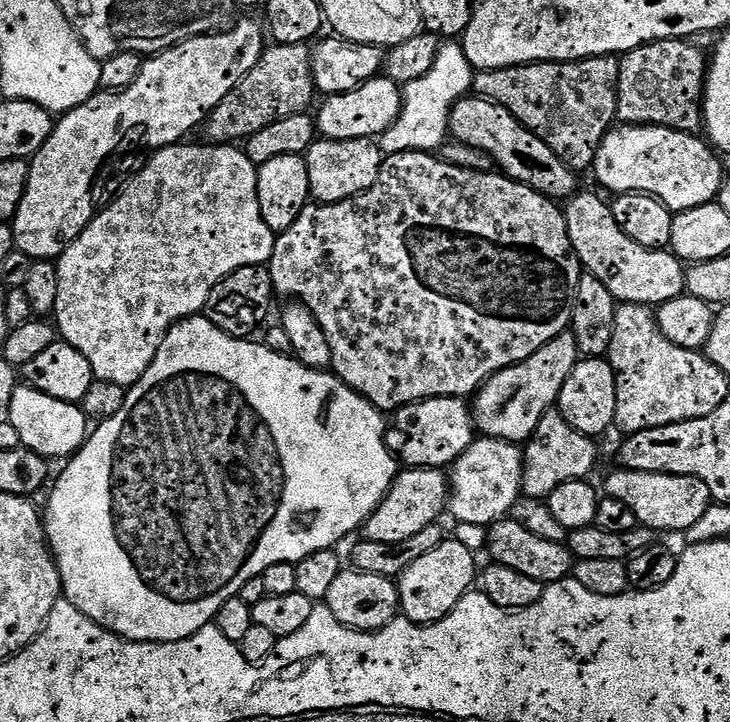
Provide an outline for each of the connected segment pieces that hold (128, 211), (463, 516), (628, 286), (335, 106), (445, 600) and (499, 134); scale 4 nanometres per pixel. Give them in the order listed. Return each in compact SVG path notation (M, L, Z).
M188 143L171 144L168 148L159 148L152 153L143 167L131 177L133 180L121 190L120 197L109 208L101 207L86 226L86 230L82 230L79 238L55 261L58 270L58 302L54 321L56 320L61 334L64 335L61 336L63 343L74 346L78 354L86 357L86 362L90 362L90 370L95 379L114 382L126 390L137 384L142 374L146 374L150 362L154 362L158 354L158 346L162 346L168 331L179 320L187 320L190 316L199 316L203 313L206 302L210 298L210 290L214 290L218 282L222 282L231 272L236 272L239 268L255 264L267 265L276 245L277 233L272 232L270 226L266 226L262 218L262 210L258 206L257 165L252 164L248 155L232 144Z
M477 437L451 465L449 475L449 515L459 524L491 527L505 519L518 498L524 483L524 458L519 445L496 438Z
M581 191L571 197L572 205L565 209L565 220L570 234L570 242L583 267L591 275L596 276L610 290L613 301L620 304L643 304L647 306L659 306L670 302L674 298L685 295L684 274L685 265L668 250L657 250L655 248L643 248L638 242L634 242L614 222L614 214L611 205L592 192Z
M377 78L349 92L340 92L323 101L320 113L315 113L316 131L325 140L366 140L383 137L400 116L401 85L387 78Z
M445 538L430 554L422 554L414 566L406 569L398 578L400 589L400 612L403 619L412 624L433 624L458 606L466 593L473 591L478 580L476 568L477 553L466 550L462 542L454 538Z
M475 94L464 96L453 106L448 130L455 143L484 152L503 175L517 180L519 184L530 186L535 192L541 192L545 198L560 202L563 201L563 196L571 197L577 191L577 173L567 168L558 158L558 154L554 154L554 150L550 150L550 146L542 142L542 138L538 138L529 128L522 126L522 122L518 122L518 118L510 114L510 110L493 100L483 100Z

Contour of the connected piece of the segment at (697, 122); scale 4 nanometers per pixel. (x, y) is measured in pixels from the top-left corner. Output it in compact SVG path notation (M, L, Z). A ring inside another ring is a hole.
M687 39L683 40L659 40L658 42L654 42L653 44L644 44L641 48L635 48L632 52L623 53L622 59L620 60L620 73L618 74L618 86L616 87L616 120L619 123L624 123L621 125L624 126L655 126L657 128L673 128L676 132L690 132L693 134L699 133L702 128L702 105L704 102L704 82L708 74L708 66L709 61L706 59L706 56L703 56L702 53L699 52L698 49L695 48L695 43L689 42Z

